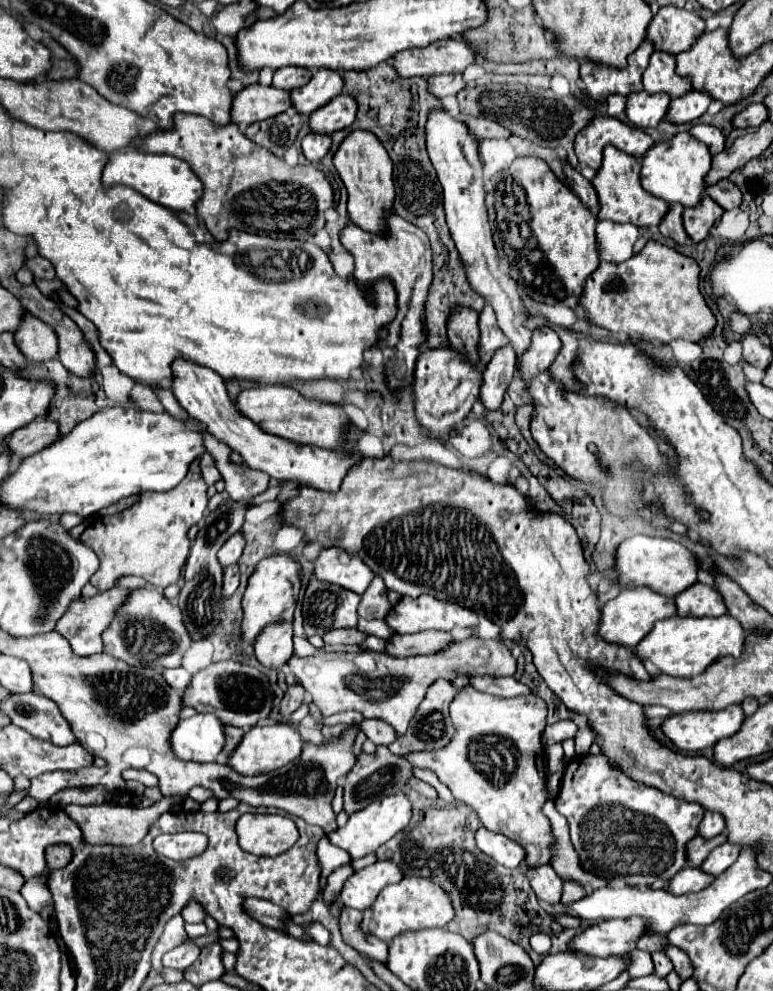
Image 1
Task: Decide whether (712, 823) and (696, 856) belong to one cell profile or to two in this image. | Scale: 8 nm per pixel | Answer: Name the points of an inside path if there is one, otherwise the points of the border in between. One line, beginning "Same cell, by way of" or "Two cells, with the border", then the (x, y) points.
Two cells, with the border (699, 834), (701, 837), (705, 837), (705, 839), (711, 839), (711, 837), (719, 836), (724, 830), (726, 830)

